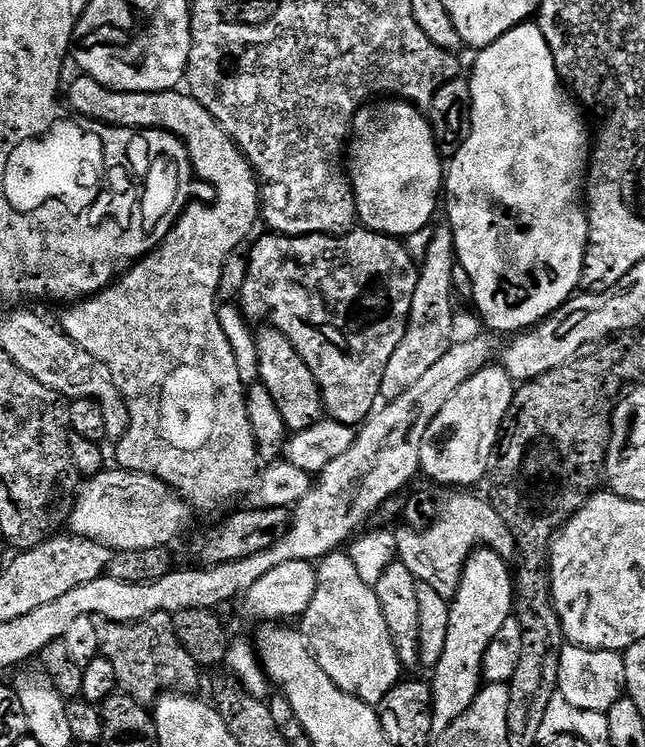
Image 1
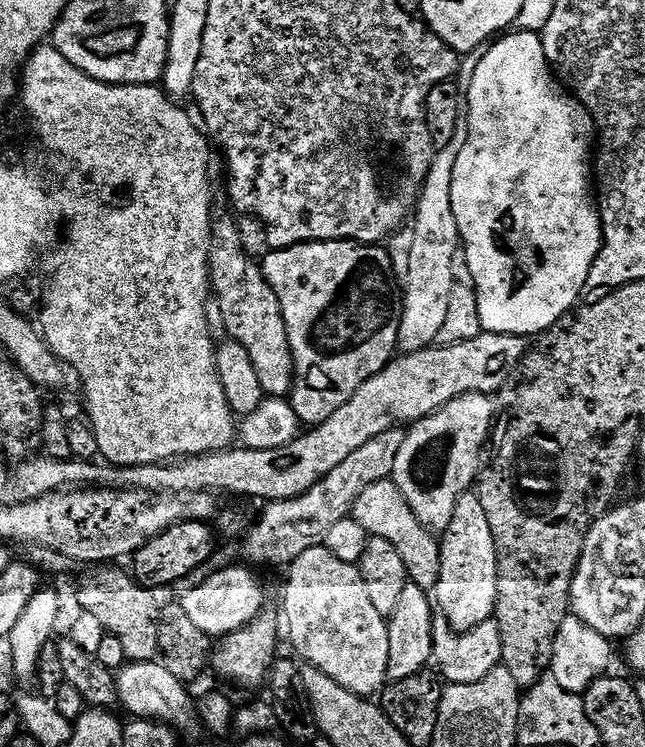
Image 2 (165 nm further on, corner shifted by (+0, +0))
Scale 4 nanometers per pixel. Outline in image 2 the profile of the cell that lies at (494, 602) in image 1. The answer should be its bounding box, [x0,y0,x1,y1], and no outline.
[434,490,498,632]

